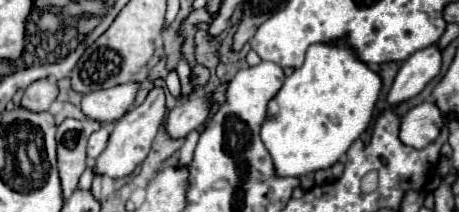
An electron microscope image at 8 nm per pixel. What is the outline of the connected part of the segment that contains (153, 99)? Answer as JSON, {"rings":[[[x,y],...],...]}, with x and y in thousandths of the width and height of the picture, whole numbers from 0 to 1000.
{"rings":[[[333,410],[307,495],[290,505],[259,580],[251,580],[229,712],[207,750],[207,816],[237,825],[246,844],[264,844],[290,816],[290,797],[316,759],[355,561],[359,561],[359,429],[355,410]]]}

